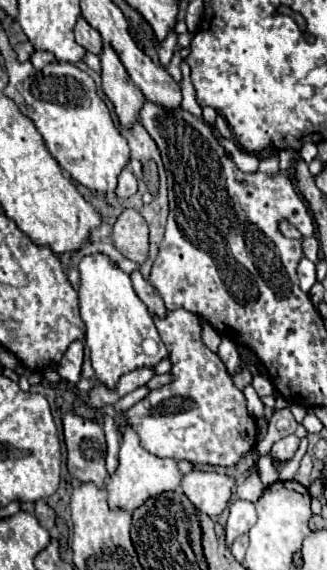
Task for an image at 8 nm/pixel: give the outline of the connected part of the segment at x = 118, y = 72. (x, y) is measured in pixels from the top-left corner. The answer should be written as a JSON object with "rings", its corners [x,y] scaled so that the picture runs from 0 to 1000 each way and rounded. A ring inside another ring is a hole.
{"rings":[[[315,79],[309,89],[309,139],[315,139],[315,160],[352,184],[352,198],[376,223],[401,223],[419,212],[419,198],[443,181],[437,163],[425,163],[425,153],[388,135],[388,121],[376,121],[376,111],[364,107],[364,96],[339,79]]]}

